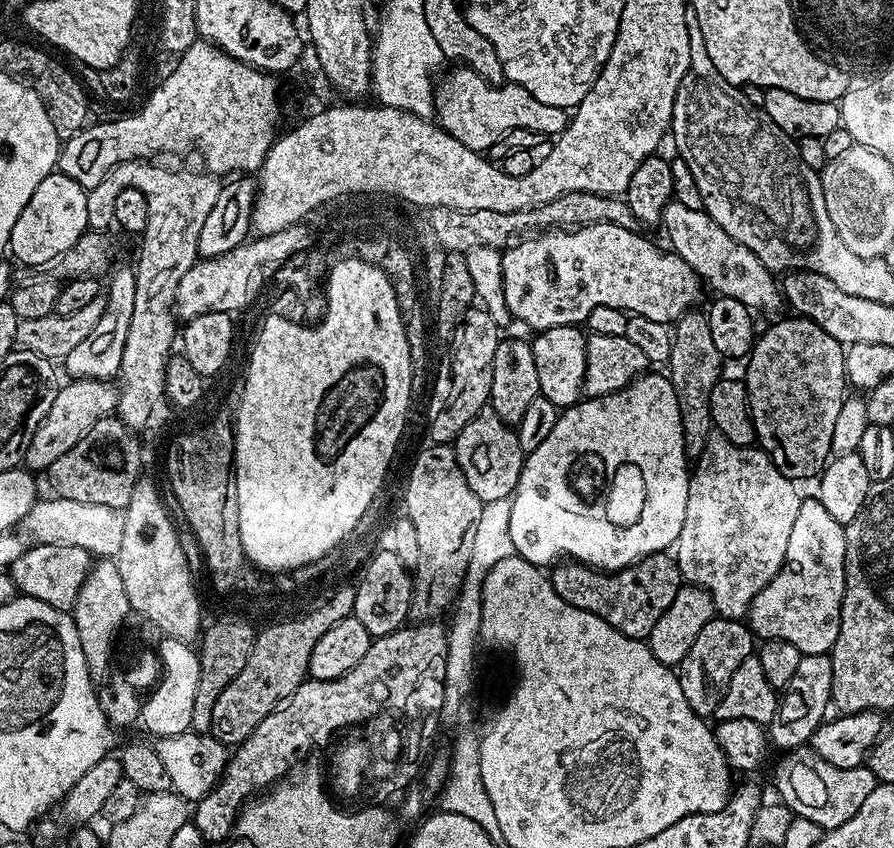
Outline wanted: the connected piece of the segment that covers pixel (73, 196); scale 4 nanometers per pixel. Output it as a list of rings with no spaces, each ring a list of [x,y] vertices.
[[[59,170],[51,172],[42,182],[38,182],[38,190],[30,194],[30,202],[22,214],[18,214],[18,222],[14,222],[11,255],[16,255],[24,264],[40,264],[47,266],[54,258],[58,258],[83,232],[89,231],[86,218],[87,191],[74,178],[70,178]]]

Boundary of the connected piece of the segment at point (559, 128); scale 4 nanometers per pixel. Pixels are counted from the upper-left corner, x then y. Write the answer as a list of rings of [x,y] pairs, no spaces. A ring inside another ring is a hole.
[[[463,66],[453,67],[453,72],[434,88],[434,116],[444,131],[449,132],[462,146],[484,154],[510,130],[534,130],[548,138],[564,131],[569,113],[558,106],[538,102],[530,90],[505,82],[501,85],[486,82],[477,72]]]

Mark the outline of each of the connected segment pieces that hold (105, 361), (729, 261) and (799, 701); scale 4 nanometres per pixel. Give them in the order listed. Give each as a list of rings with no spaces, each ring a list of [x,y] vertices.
[[[128,266],[115,272],[116,269],[106,280],[106,303],[102,318],[98,318],[98,326],[94,326],[89,336],[83,342],[78,342],[78,346],[74,346],[74,350],[70,350],[70,354],[62,361],[62,368],[69,372],[72,380],[111,381],[119,377],[125,367],[122,350],[126,350],[126,334],[130,334],[130,322],[134,318],[136,270]]]
[[[673,198],[664,207],[662,228],[668,231],[671,251],[681,256],[696,271],[701,281],[713,288],[713,293],[738,298],[738,302],[757,313],[772,312],[782,304],[777,277],[768,271],[766,265],[749,248],[730,238],[730,234],[726,234],[718,222],[710,219],[707,212],[690,210]]]
[[[801,655],[794,678],[782,690],[778,700],[778,711],[766,726],[768,738],[773,749],[800,750],[811,741],[814,730],[823,724],[832,704],[832,657]]]

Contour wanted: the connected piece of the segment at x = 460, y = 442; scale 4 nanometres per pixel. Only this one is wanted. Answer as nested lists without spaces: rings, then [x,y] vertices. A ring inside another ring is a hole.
[[[485,406],[477,416],[470,418],[470,422],[466,422],[466,426],[462,426],[462,434],[458,434],[454,447],[466,483],[474,494],[478,494],[481,504],[509,499],[516,491],[526,454],[518,442],[515,427],[502,422],[492,407]]]

